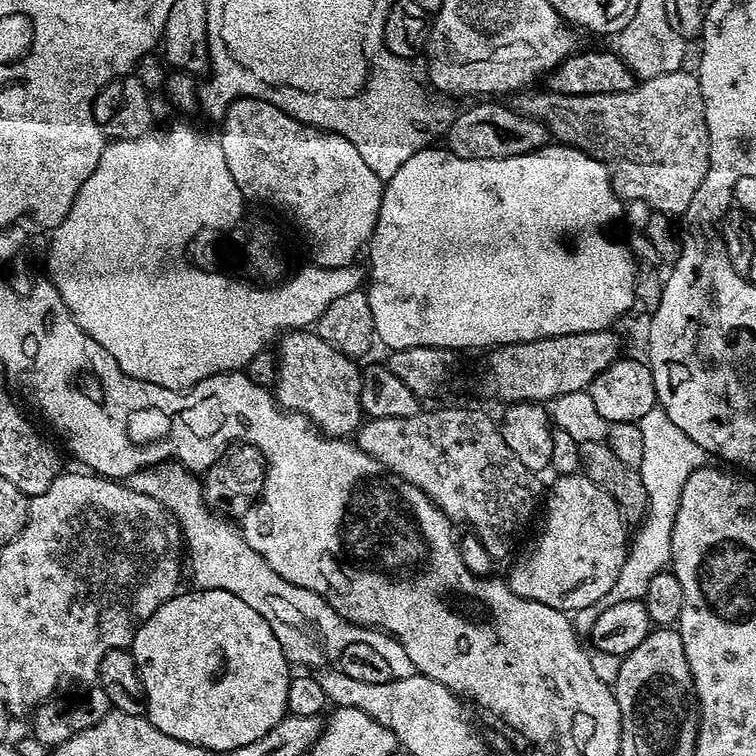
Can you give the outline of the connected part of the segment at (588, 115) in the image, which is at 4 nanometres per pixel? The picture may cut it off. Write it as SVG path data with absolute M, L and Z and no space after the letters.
M686 71L659 74L629 92L614 94L579 96L528 90L517 95L514 104L525 116L543 120L553 141L569 144L606 164L614 194L621 201L641 200L649 204L649 209L679 218L708 169L708 131L700 77L695 71Z

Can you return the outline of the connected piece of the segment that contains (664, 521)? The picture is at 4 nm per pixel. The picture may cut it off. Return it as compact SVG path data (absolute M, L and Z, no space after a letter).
M659 406L652 408L638 423L642 430L642 462L639 469L642 486L646 486L648 495L648 512L631 537L628 557L626 562L622 562L620 580L624 582L633 580L637 586L643 586L648 583L650 578L654 578L654 574L665 571L672 563L672 523L676 517L676 506L680 501L682 486L692 472L705 467L706 454L694 441L686 438L686 434L682 434L682 430L678 430L678 426L674 426L674 422L670 422L668 415Z

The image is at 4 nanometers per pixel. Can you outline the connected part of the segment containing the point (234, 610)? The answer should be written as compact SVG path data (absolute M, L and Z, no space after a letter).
M202 588L191 591L181 591L169 598L162 606L158 606L158 610L154 610L154 614L150 614L150 618L146 618L146 622L136 631L136 637L132 640L130 651L138 666L138 674L142 678L148 721L154 726L158 726L158 730L162 730L162 734L170 734L170 738L178 738L182 742L190 742L194 746L206 746L210 750L234 750L234 746L247 746L249 742L262 738L262 734L274 730L274 726L278 726L278 722L283 720L288 712L286 694L292 681L290 665L284 657L284 651L278 638L274 638L274 630L270 630L266 618L262 618L262 614L256 613L251 606L246 606L246 602L242 602L242 598L234 598L234 594L226 594L226 590Z

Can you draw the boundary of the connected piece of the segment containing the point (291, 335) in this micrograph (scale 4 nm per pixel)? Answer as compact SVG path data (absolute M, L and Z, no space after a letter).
M289 330L279 337L274 395L281 409L302 414L329 438L348 438L362 423L362 368L353 357L334 350L315 330Z

